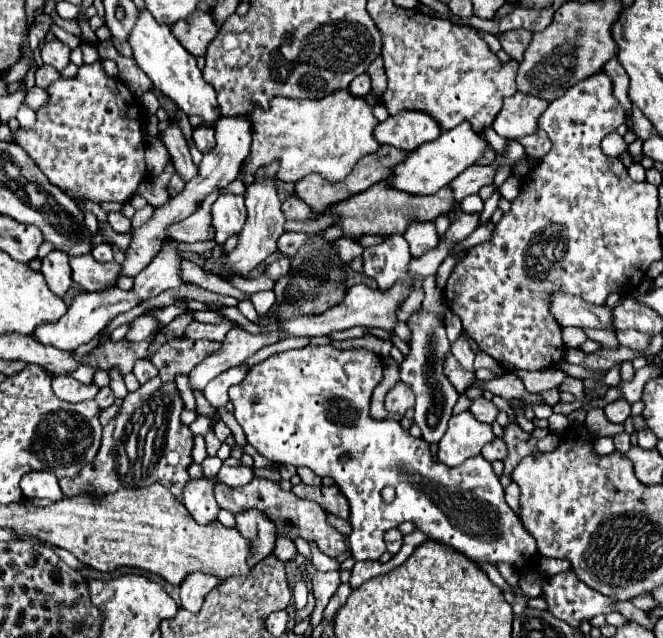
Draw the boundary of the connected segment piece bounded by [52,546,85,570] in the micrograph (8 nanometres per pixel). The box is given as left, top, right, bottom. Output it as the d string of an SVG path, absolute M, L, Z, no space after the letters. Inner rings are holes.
M54 546L52 547L52 549L71 568L73 568L75 570L80 570L85 567L85 564L80 562L72 553L68 552L67 550L64 550L64 549L58 548L58 547L54 547Z

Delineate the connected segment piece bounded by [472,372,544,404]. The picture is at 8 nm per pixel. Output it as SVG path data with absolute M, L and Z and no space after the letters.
M513 372L505 373L500 378L494 378L489 381L476 379L472 387L488 390L493 395L500 396L507 401L518 399L526 402L526 404L544 403L540 395L529 393L520 378Z

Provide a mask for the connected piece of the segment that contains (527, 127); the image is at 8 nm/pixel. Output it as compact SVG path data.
M518 92L516 96L504 100L504 106L496 116L492 128L506 140L536 134L538 118L546 108L548 108L546 100Z

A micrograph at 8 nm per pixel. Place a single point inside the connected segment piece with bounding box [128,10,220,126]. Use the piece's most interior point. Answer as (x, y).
(167, 63)

